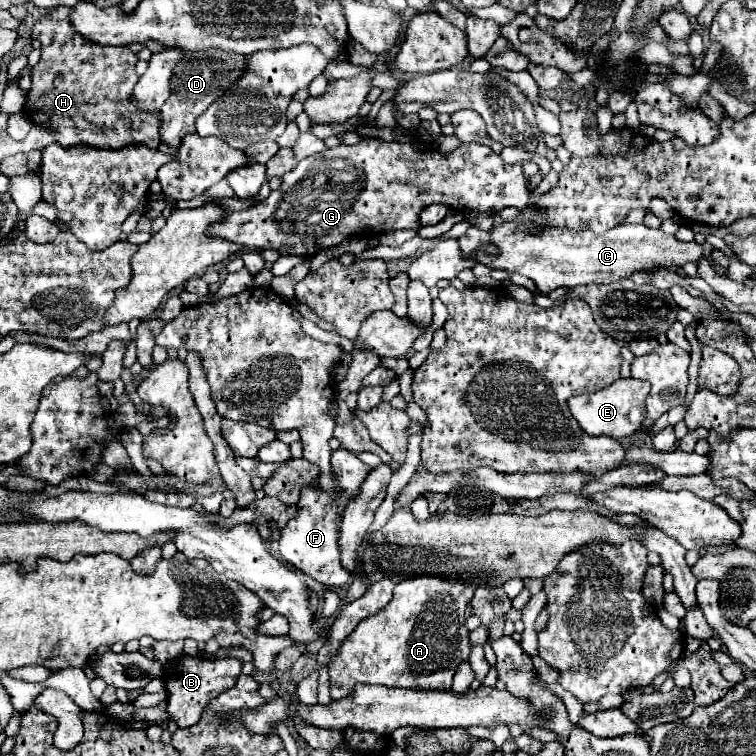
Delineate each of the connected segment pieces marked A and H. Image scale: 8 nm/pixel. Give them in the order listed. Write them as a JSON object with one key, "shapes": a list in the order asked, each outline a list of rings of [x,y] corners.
{"shapes":[[[[413,575],[397,583],[393,599],[379,613],[359,621],[329,661],[331,697],[343,699],[355,683],[449,691],[457,665],[467,661],[471,651],[465,609],[473,593],[471,581],[437,575]]],[[[59,7],[43,15],[33,31],[33,39],[41,41],[41,61],[31,69],[33,85],[29,93],[25,95],[23,103],[23,115],[39,127],[49,129],[55,135],[55,141],[61,147],[71,145],[87,145],[87,147],[101,147],[101,149],[121,149],[127,145],[147,145],[147,147],[159,147],[159,125],[161,125],[161,113],[147,113],[137,109],[131,103],[131,91],[139,79],[135,73],[137,55],[131,53],[127,47],[105,47],[89,41],[81,33],[77,33],[71,25],[71,7]]]]}

